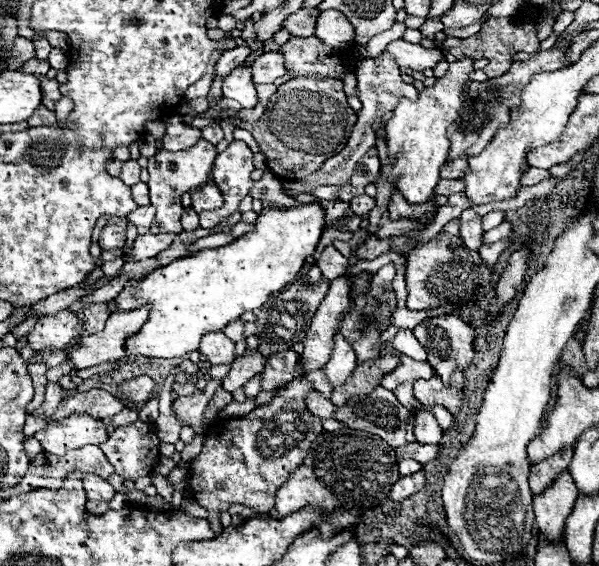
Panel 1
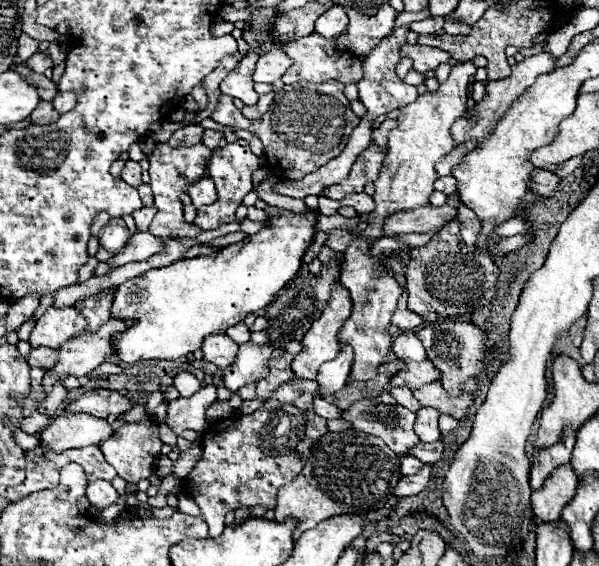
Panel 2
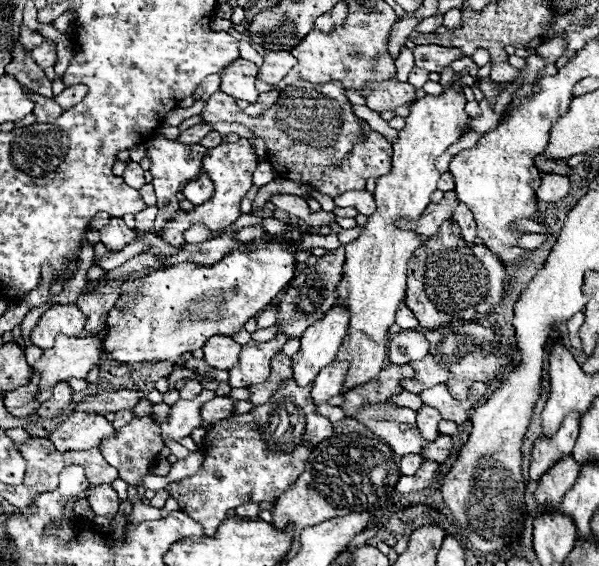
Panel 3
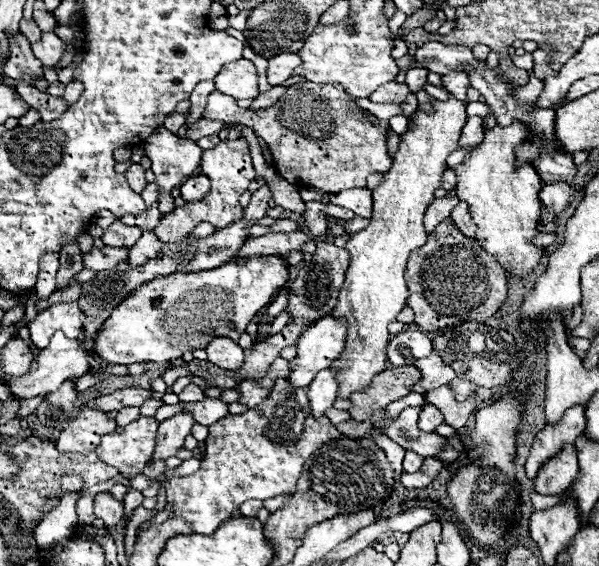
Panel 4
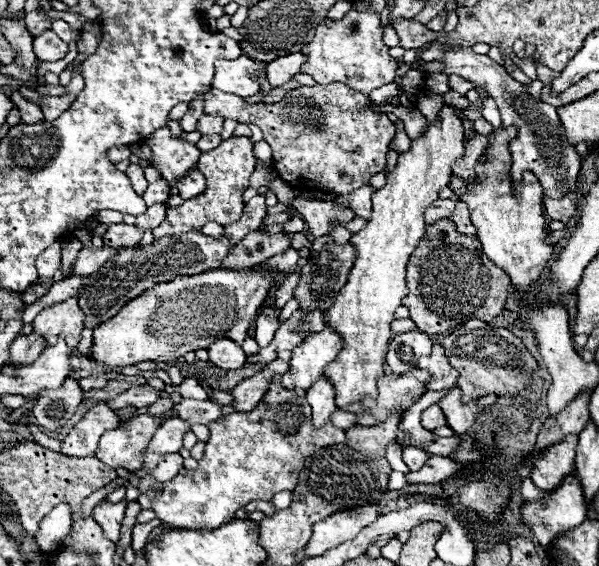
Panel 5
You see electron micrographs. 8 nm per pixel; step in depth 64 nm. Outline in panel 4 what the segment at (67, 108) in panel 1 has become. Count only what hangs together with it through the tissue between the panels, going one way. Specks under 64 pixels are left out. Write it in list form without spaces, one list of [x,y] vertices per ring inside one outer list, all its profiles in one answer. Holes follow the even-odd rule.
[[[72,80],[72,82],[66,86],[66,92],[64,92],[62,98],[64,98],[68,104],[74,104],[74,102],[80,98],[82,90],[84,90],[82,82],[80,82],[80,80]]]

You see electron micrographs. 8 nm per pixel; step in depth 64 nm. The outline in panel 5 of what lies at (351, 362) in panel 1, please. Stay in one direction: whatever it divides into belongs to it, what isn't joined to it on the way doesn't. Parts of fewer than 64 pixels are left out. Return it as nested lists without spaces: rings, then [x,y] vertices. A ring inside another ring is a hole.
[[[320,376],[320,380],[306,392],[306,398],[308,398],[308,404],[312,406],[314,426],[316,428],[324,426],[324,422],[328,422],[330,416],[334,414],[334,410],[336,410],[332,384],[324,376]]]

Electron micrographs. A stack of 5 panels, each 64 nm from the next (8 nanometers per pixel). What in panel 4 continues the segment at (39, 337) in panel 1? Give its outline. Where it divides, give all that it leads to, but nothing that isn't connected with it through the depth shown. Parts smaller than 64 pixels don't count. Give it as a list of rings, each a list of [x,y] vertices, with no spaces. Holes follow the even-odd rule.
[[[76,302],[52,304],[28,324],[30,338],[40,350],[50,344],[50,338],[58,330],[62,330],[70,340],[78,340],[82,336],[82,320],[84,314]]]

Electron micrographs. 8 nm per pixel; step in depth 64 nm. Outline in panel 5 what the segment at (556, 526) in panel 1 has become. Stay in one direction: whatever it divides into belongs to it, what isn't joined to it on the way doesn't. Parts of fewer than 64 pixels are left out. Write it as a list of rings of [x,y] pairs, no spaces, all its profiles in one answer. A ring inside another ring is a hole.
[[[572,434],[572,438],[564,438],[560,446],[552,446],[552,450],[544,450],[544,454],[536,454],[532,458],[530,478],[540,490],[556,488],[568,474],[576,470],[576,442],[578,434]]]

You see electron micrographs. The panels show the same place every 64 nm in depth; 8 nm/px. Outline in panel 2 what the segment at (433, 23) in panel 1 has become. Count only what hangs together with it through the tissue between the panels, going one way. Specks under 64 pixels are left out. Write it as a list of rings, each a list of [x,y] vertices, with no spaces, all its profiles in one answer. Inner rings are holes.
[[[426,18],[426,20],[410,24],[410,30],[416,34],[434,34],[442,30],[442,24],[444,24],[444,18]]]

